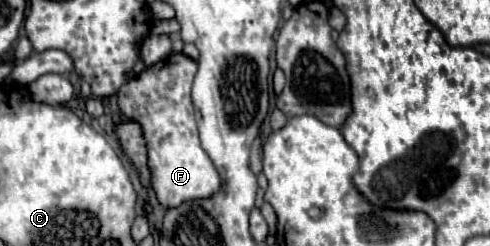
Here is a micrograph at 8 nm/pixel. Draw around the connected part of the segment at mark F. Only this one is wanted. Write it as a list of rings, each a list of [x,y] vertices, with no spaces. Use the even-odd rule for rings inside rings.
[[[172,53],[156,65],[144,69],[140,75],[132,77],[118,91],[118,105],[124,117],[136,119],[148,143],[148,163],[152,171],[152,187],[158,201],[164,207],[178,207],[186,201],[214,197],[222,189],[222,179],[214,169],[214,163],[200,147],[190,87],[196,75],[196,63],[182,55]],[[160,111],[160,119],[158,119]]]

